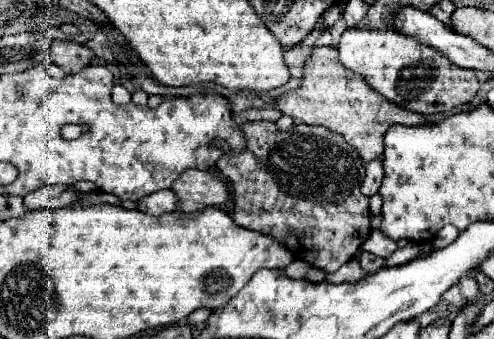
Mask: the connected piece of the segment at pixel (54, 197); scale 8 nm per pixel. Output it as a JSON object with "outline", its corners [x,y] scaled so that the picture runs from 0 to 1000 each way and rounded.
{"outline":[[[117,546],[117,552],[85,552],[57,569],[49,581],[49,605],[57,617],[93,617],[93,611],[105,617],[105,611],[138,611],[154,587],[162,587],[162,569],[150,552]]]}

